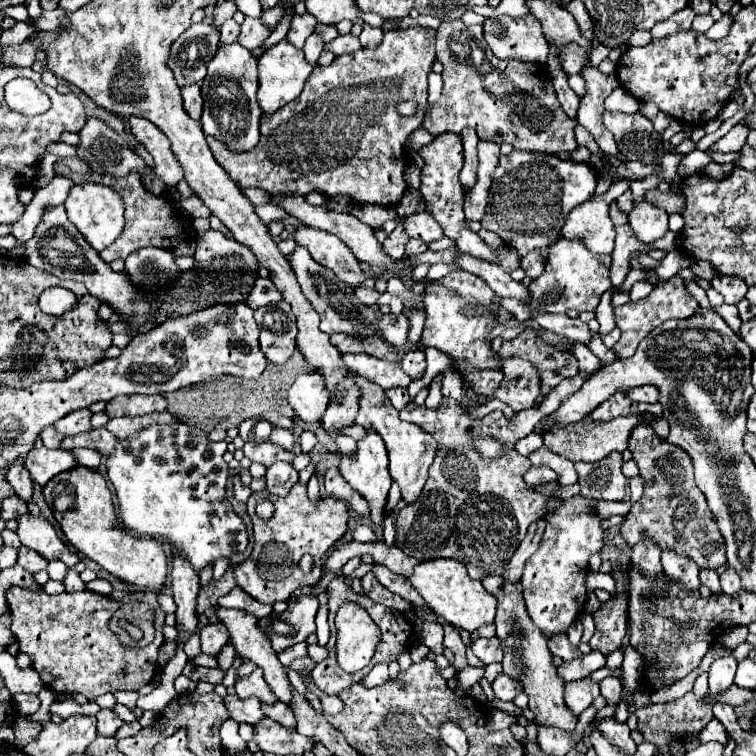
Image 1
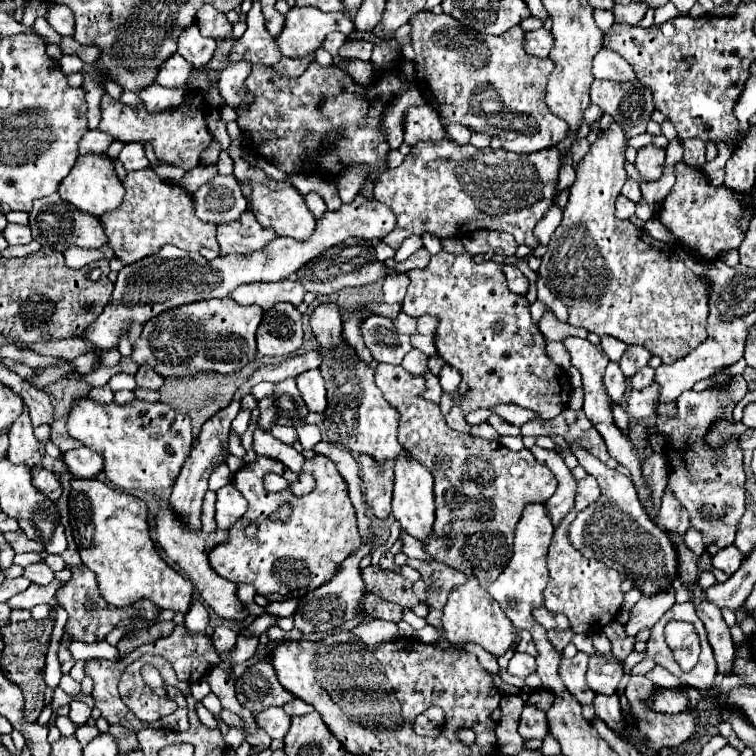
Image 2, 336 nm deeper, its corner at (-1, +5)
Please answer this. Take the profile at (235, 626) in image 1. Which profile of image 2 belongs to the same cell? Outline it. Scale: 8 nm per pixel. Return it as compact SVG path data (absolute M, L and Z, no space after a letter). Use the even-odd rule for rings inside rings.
M162 507L158 517L156 517L156 541L160 543L160 547L166 551L166 555L188 575L188 579L196 585L198 595L204 599L204 603L208 603L214 613L218 617L224 617L228 621L234 623L242 623L244 619L250 617L248 609L244 607L244 603L238 599L236 595L236 585L228 579L222 579L208 563L208 553L212 547L224 543L228 539L226 531L214 531L214 533L198 533L198 535L190 535L188 531L182 531L182 523L178 523L178 519L174 519L174 515L170 515L170 507Z

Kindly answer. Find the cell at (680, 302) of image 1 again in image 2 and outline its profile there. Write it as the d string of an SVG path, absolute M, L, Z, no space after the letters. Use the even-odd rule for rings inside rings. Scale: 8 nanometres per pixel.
M612 123L600 141L594 141L588 155L576 167L576 181L570 189L570 199L564 209L562 223L554 231L548 251L542 257L540 275L548 289L568 307L568 323L584 327L596 335L610 335L626 345L642 345L652 355L658 355L662 363L674 363L688 355L698 343L706 339L708 299L704 283L684 265L670 245L648 237L630 221L618 221L614 215L614 203L626 181L624 171L624 147L626 135L618 123Z

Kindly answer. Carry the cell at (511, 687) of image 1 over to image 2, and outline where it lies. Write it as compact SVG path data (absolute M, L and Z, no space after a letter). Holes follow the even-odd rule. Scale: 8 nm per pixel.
M514 653L514 657L508 663L508 673L516 675L520 679L526 679L530 673L536 671L536 663L534 657L526 655L526 653Z

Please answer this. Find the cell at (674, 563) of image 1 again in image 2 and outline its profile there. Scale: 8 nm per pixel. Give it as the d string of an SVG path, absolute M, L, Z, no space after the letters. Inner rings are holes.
M666 489L664 497L662 497L662 507L660 507L660 513L658 513L658 517L654 521L658 523L658 527L666 529L668 533L686 535L686 531L690 529L686 509L674 499L674 495L670 495L668 489Z

